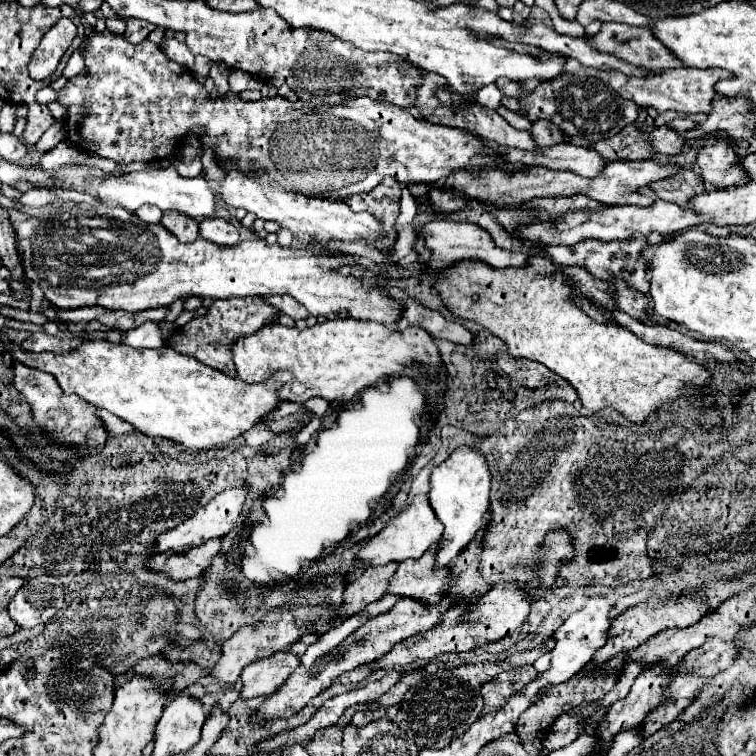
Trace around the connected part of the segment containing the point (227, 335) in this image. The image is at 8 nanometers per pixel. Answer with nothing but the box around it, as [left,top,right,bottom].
[167,297,279,377]

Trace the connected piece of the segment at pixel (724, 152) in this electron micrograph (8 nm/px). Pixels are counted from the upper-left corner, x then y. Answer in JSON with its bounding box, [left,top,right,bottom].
[697,139,749,189]

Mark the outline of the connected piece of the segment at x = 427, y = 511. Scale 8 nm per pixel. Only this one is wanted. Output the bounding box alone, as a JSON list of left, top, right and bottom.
[357,495,443,567]

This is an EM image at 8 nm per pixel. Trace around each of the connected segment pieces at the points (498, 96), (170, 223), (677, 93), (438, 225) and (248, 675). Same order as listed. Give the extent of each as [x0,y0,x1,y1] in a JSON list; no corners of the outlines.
[[477,83,503,110],[161,211,199,243],[565,59,733,113],[423,221,527,269],[241,651,299,699]]

